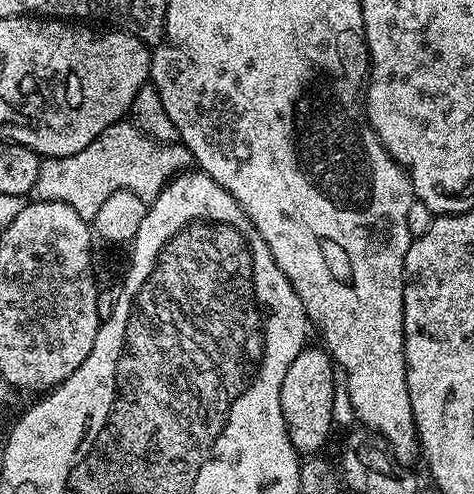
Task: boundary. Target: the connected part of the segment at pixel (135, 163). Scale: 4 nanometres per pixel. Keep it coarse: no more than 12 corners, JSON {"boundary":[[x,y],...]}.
{"boundary":[[121,121],[86,149],[41,158],[34,195],[78,217],[110,193],[165,184],[160,141]]}

